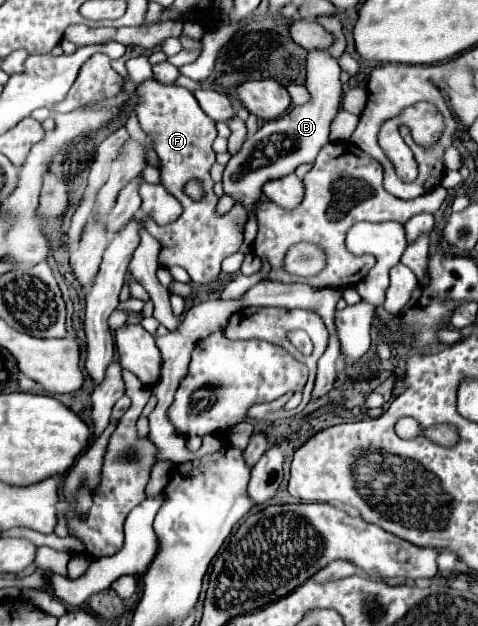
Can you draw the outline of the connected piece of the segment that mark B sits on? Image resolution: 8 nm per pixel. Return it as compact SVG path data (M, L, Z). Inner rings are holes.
M309 51L309 57L307 57L307 89L309 89L309 93L311 93L311 101L309 101L309 103L307 103L307 105L301 105L301 107L293 107L293 109L291 109L291 111L289 111L289 115L287 115L287 113L285 113L285 115L283 115L283 117L277 117L277 119L273 119L273 121L265 121L265 123L263 123L263 125L261 125L261 129L259 129L259 131L257 131L257 133L255 133L255 135L251 135L251 137L247 137L247 141L245 141L245 143L243 143L243 145L241 145L241 149L239 149L239 151L237 151L237 153L235 153L235 155L231 155L231 159L229 159L229 163L227 163L227 165L225 165L225 171L223 171L223 191L225 191L225 193L227 193L227 195L231 195L231 197L233 197L233 199L235 199L235 203L239 203L239 205L243 205L243 207L245 207L245 209L247 209L247 213L251 213L251 211L253 211L253 209L255 209L255 205L257 205L257 203L259 203L259 201L261 201L261 195L263 195L263 191L261 191L261 189L263 189L263 185L265 185L265 183L267 183L267 181L273 181L273 179L279 179L279 177L285 177L285 175L289 175L289 173L293 173L293 171L295 171L295 169L297 169L297 167L299 167L299 165L301 165L301 163L313 163L313 161L315 161L315 157L317 157L317 153L319 153L319 151L321 151L321 147L323 147L323 145L325 145L325 143L327 143L327 137L329 137L329 125L331 125L331 121L333 121L333 117L335 117L335 115L337 115L337 111L339 111L339 105L341 105L341 81L339 81L339 73L341 73L341 69L339 69L339 63L337 63L337 61L335 61L335 59L333 59L333 57L331 57L331 55L329 55L329 53L327 53L327 51ZM281 139L283 139L283 141L289 141L289 151L285 151L285 149L283 149L283 147L275 147L275 143L277 143L277 141L281 141Z

